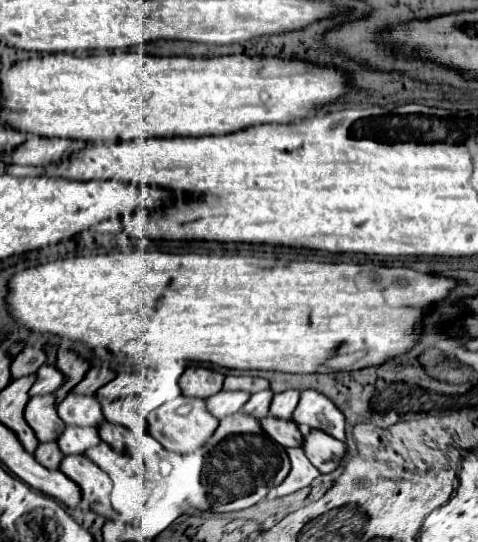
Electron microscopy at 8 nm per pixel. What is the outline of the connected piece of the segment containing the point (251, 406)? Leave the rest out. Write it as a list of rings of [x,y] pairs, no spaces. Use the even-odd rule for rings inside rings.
[[[265,389],[265,391],[259,391],[255,393],[243,407],[245,413],[251,413],[253,417],[257,419],[263,419],[267,413],[269,413],[269,407],[271,407],[271,401],[273,401],[273,391],[271,389]]]

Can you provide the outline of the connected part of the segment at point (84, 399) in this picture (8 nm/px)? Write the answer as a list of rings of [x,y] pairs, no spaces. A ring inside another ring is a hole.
[[[73,391],[67,393],[67,397],[57,405],[57,413],[61,413],[61,419],[65,425],[89,425],[97,427],[97,423],[103,421],[99,397],[89,395],[77,395]]]

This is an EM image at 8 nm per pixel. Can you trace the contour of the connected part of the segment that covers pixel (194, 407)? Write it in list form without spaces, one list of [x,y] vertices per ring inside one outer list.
[[[181,397],[177,401],[161,405],[157,411],[149,415],[149,431],[151,435],[167,449],[177,453],[189,453],[205,445],[205,441],[215,433],[219,419],[213,417],[207,409],[205,399],[199,397]]]

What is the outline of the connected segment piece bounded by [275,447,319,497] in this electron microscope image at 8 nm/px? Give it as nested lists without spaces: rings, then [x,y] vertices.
[[[297,447],[295,453],[289,453],[289,459],[291,459],[291,471],[289,471],[287,479],[275,489],[275,495],[279,495],[279,497],[289,495],[289,493],[293,493],[297,489],[303,489],[303,487],[311,485],[311,481],[319,475],[319,471],[307,459],[307,455],[305,455],[305,451],[301,447]]]

